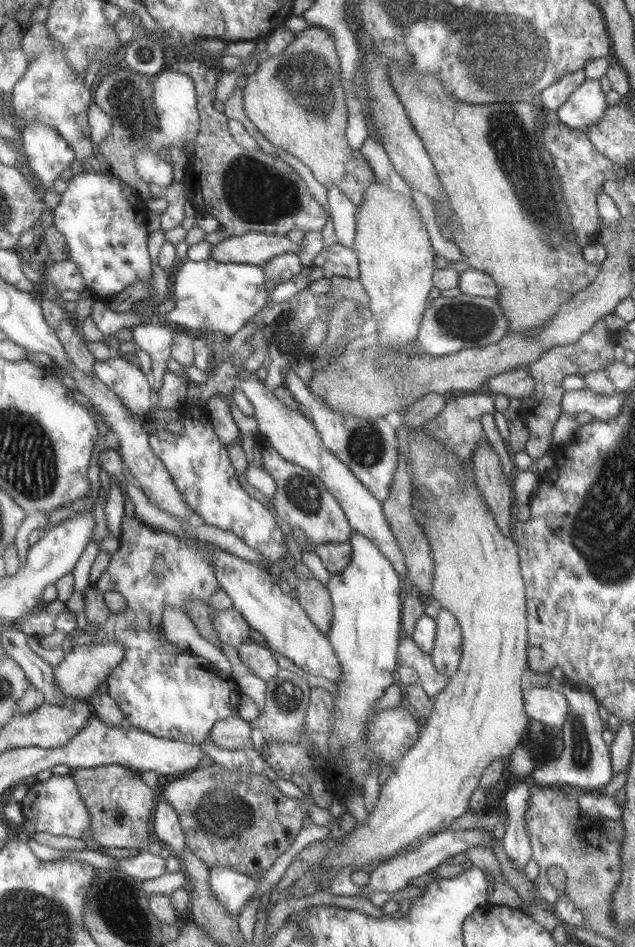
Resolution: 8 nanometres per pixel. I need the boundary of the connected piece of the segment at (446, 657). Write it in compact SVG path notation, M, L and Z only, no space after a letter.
M438 604L439 613L435 618L437 633L434 648L429 654L438 674L452 676L460 666L463 632L453 612Z

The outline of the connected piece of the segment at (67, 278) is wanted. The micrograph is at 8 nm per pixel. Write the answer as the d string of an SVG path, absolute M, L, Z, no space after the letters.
M70 259L49 264L48 271L44 273L44 278L49 285L47 291L71 290L82 292L87 289L79 266Z

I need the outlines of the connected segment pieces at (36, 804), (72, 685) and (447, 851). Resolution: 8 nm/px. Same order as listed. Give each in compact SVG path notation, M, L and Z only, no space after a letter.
M72 774L52 775L48 780L36 781L22 799L23 816L30 819L36 831L54 836L72 836L82 840L92 836L92 815Z
M119 642L76 644L54 669L57 688L70 702L76 701L76 698L89 698L99 688L100 684L110 676L113 668L124 658L125 648Z
M446 828L446 830L442 830L430 838L424 838L414 849L412 848L411 851L406 854L392 857L389 861L378 865L378 867L369 874L370 880L368 884L364 886L365 890L358 896L368 899L374 891L378 891L387 892L392 897L394 892L404 889L413 877L416 878L416 876L430 873L451 856L456 856L456 854L460 854L460 852L466 852L467 848L473 848L473 846L490 848L491 834L482 829Z

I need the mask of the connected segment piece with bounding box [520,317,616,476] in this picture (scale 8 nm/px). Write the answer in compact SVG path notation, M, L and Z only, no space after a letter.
M602 317L597 320L594 327L592 327L586 334L582 335L581 338L578 339L577 343L554 345L548 350L545 350L541 356L539 356L537 361L528 363L526 365L530 376L533 376L534 380L536 381L536 386L533 393L529 397L521 398L521 417L523 417L523 422L529 429L529 440L526 442L524 451L528 453L530 458L533 460L530 471L537 474L537 476L540 476L542 473L536 469L536 460L538 460L538 458L542 458L542 456L545 456L546 453L554 448L552 446L552 434L554 433L554 426L556 425L556 421L559 420L560 416L564 412L564 409L561 407L561 400L564 398L565 394L564 387L562 387L562 380L564 380L566 376L572 376L572 374L582 377L587 372L605 370L610 363L615 361L614 344L616 344L616 338L614 338L614 334L612 334L612 332L606 328L606 324L604 324L604 317Z

